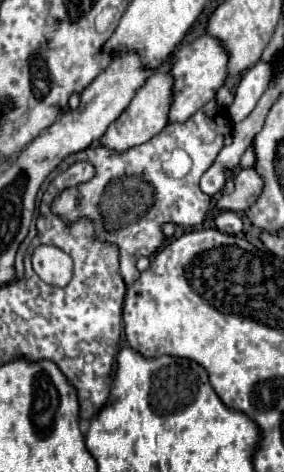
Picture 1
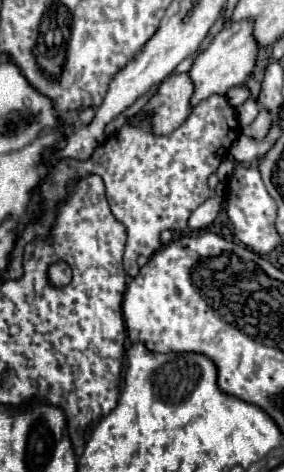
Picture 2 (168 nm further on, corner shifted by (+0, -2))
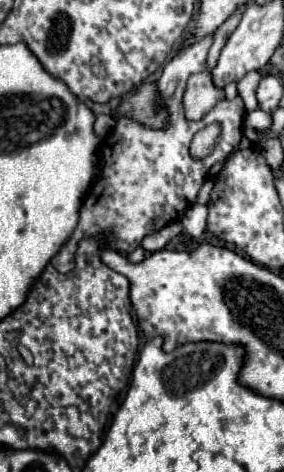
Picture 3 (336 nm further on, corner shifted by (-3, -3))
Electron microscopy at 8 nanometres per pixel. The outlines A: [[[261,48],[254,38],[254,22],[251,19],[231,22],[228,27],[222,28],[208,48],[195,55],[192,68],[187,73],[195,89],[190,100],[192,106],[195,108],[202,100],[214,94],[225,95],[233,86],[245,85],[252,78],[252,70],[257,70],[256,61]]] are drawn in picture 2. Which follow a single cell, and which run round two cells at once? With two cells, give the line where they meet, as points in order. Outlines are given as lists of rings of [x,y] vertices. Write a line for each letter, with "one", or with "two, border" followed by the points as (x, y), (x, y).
A: one

